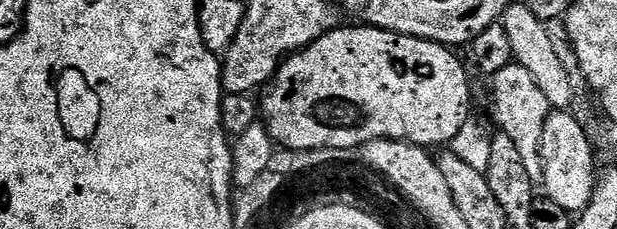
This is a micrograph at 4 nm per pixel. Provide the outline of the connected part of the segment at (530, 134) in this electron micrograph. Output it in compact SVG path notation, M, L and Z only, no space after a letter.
M510 65L502 68L502 72L491 75L492 82L492 110L496 113L499 133L510 136L522 156L522 164L526 164L526 172L530 172L533 180L543 179L544 161L540 155L540 145L544 135L544 125L550 113L550 107L542 88L526 68Z

